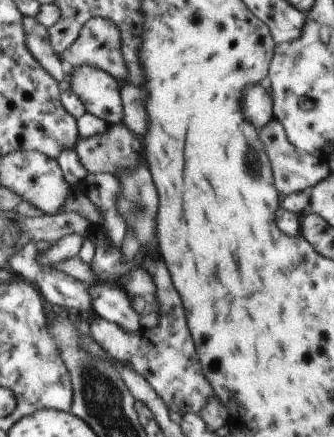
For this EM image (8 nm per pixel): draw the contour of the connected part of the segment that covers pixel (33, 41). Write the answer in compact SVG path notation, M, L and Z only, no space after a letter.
M29 16L23 17L23 27L27 33L27 47L45 71L57 82L69 78L66 64L53 50L49 29L44 27L36 18Z

